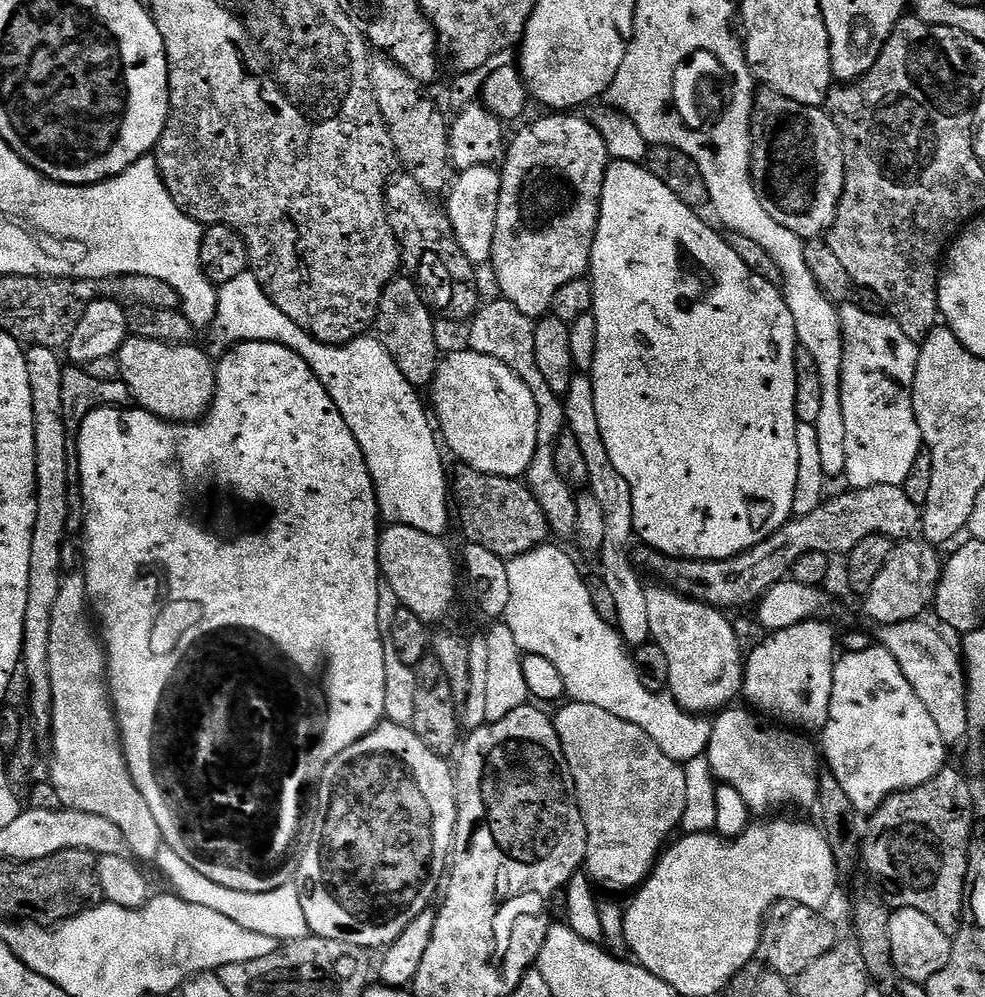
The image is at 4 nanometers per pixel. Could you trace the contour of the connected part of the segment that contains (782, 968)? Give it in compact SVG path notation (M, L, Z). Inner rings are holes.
M782 900L773 906L764 921L763 959L771 971L789 978L802 974L806 966L818 962L837 943L836 928L824 914L804 904L793 904L791 900Z

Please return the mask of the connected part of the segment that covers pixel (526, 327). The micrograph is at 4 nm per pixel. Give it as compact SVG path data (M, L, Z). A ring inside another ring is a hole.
M495 298L488 305L481 307L471 317L472 329L468 332L467 347L478 354L486 354L490 358L498 358L510 370L514 370L526 382L526 386L534 394L536 405L540 411L538 418L538 446L532 459L532 464L526 473L526 483L529 490L538 498L544 513L548 515L548 524L553 537L561 536L568 540L577 535L578 510L576 509L577 493L569 484L561 478L554 462L554 450L558 438L566 430L564 419L564 401L546 382L542 370L538 370L538 358L534 354L534 334L536 324L533 317L522 314L518 306L511 304L509 300Z

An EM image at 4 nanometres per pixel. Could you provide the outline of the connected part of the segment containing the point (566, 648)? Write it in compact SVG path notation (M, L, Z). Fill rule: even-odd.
M548 547L535 548L507 561L510 604L506 622L514 630L521 653L550 658L562 674L569 701L602 706L602 710L634 722L676 763L685 765L705 755L713 721L687 712L671 695L661 694L642 682L619 631L594 610L585 577L580 577L575 562L562 549Z

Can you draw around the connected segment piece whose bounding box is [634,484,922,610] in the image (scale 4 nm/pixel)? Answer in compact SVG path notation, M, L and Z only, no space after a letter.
M901 485L870 486L869 488L844 490L841 496L836 496L833 500L832 497L825 499L824 503L818 506L818 510L810 510L810 514L789 520L773 536L758 542L758 546L737 556L721 560L677 560L676 557L664 556L653 548L640 546L635 549L634 559L637 565L642 566L645 573L648 571L650 575L657 576L660 579L657 581L661 585L675 588L683 596L689 596L692 600L708 604L711 608L729 610L728 608L744 608L747 604L755 605L771 588L778 586L778 582L789 579L792 567L796 565L798 558L802 558L802 554L811 552L847 554L854 550L854 546L858 546L858 542L862 542L862 538L889 536L893 542L899 542L913 539L921 528L921 505L910 502L910 498L906 498Z

